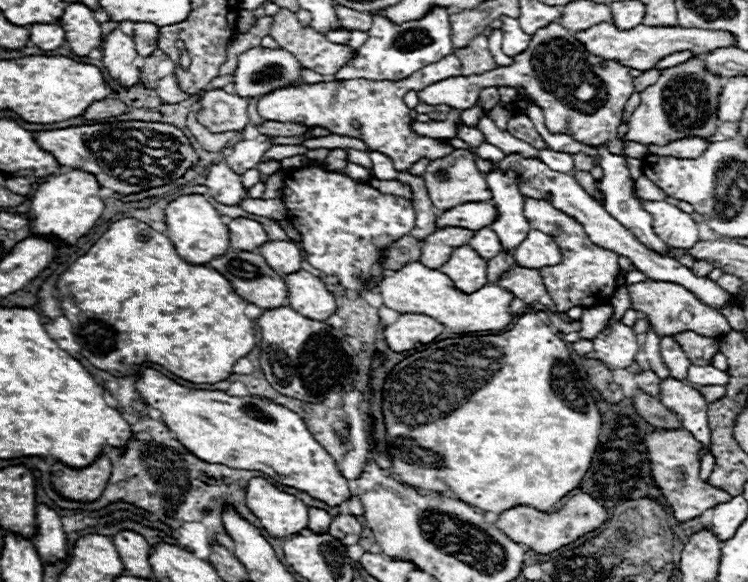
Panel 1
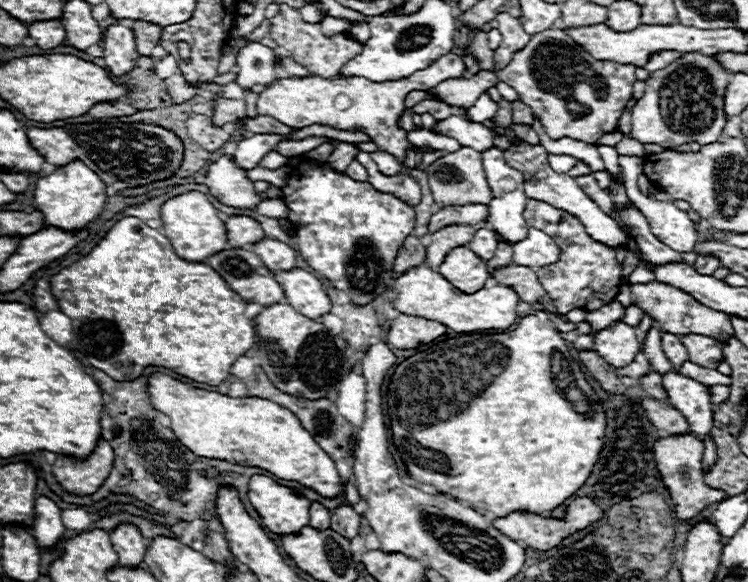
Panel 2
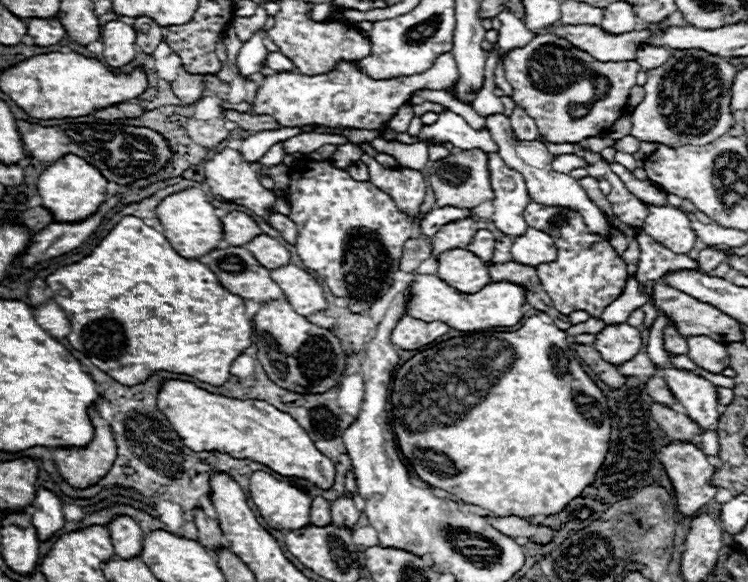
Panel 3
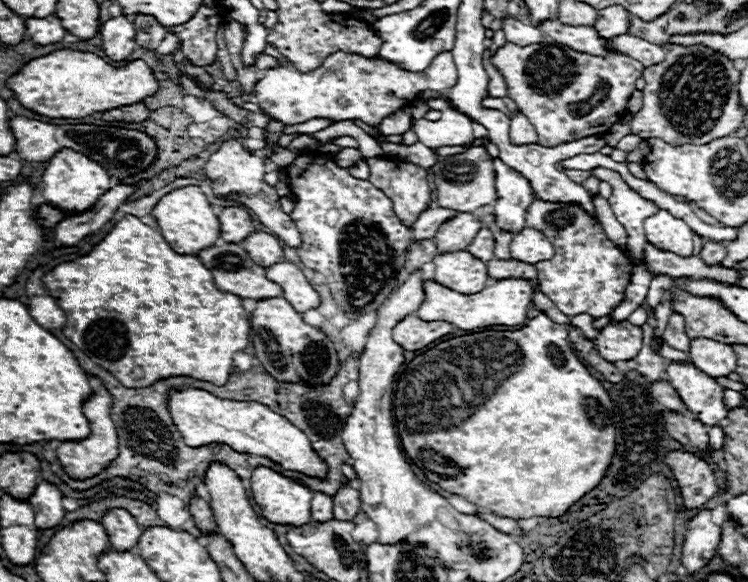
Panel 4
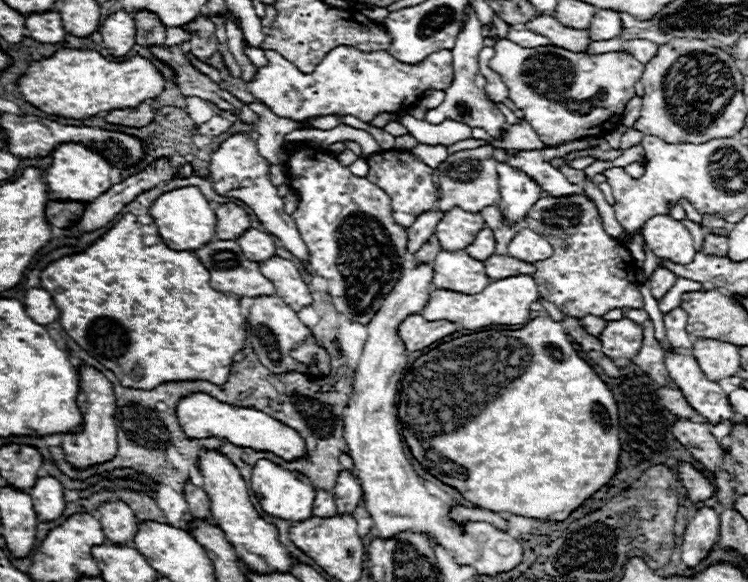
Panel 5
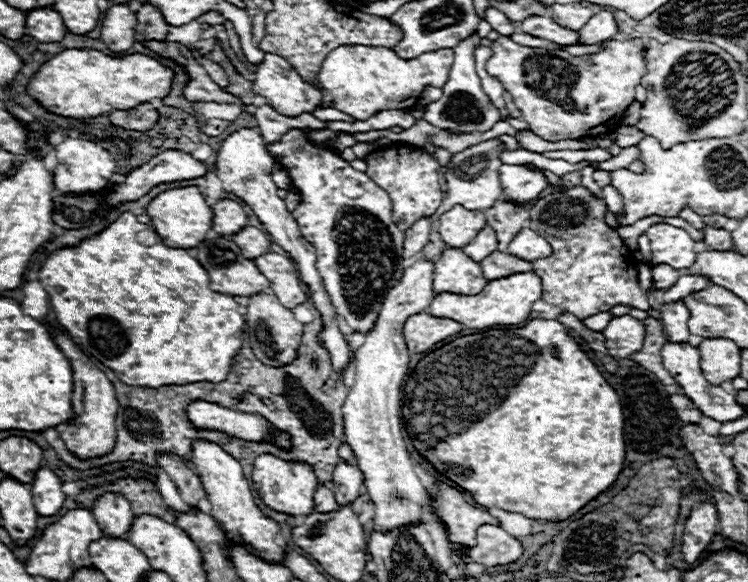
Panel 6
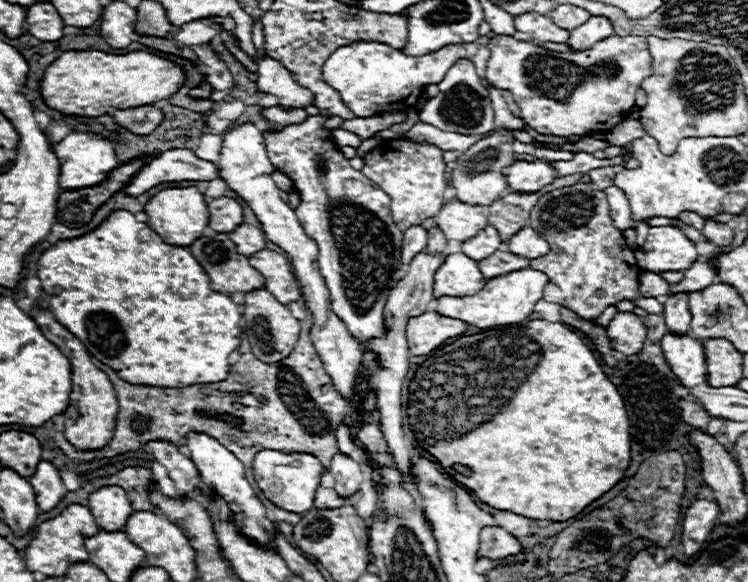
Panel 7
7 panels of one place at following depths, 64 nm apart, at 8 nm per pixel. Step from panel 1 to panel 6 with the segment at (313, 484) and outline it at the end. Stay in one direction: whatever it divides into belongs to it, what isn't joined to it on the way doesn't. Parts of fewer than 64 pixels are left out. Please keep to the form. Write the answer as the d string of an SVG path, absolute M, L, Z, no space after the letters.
M194 402L188 408L188 416L190 420L194 420L194 424L198 424L198 428L218 428L230 436L238 436L242 440L276 440L280 446L288 446L288 436L286 434L274 434L270 426L266 424L266 420L262 420L260 416L252 416L252 414L242 414L242 412L234 412L228 408L222 408L218 404L210 404L210 402Z

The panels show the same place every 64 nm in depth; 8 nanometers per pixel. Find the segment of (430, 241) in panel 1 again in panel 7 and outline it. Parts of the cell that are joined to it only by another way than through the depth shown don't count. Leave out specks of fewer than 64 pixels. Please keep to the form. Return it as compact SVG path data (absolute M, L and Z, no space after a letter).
M450 200L442 206L436 216L438 228L442 228L448 240L468 240L474 238L482 228L488 226L486 206L470 206L460 200Z

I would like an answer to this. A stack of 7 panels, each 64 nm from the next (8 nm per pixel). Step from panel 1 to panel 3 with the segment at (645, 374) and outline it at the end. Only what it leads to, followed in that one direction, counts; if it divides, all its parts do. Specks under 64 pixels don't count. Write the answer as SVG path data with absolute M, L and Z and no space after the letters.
M658 376L650 378L650 380L646 382L646 392L648 392L648 394L652 396L652 400L658 402L658 404L664 404L664 406L676 406L676 404L678 404L676 398L674 398L674 394L672 394L670 388L666 386L666 380L664 380L664 378L658 378Z

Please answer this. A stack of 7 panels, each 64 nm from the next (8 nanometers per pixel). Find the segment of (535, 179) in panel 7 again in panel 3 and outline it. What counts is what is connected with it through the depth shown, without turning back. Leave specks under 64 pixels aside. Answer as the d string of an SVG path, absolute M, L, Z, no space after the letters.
M488 154L488 164L490 164L490 182L492 182L492 188L494 188L494 214L492 214L492 220L494 220L494 226L496 228L502 228L502 232L510 232L510 236L522 236L522 232L526 232L526 222L524 222L524 208L526 204L530 204L530 194L528 194L528 188L526 188L526 182L522 178L520 172L508 168L502 158L498 154Z

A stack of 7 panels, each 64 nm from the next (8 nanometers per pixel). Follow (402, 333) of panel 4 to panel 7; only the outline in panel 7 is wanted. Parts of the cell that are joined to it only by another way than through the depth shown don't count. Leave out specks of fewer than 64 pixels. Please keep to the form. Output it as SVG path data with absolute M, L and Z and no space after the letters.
M424 312L422 316L410 318L406 326L406 338L412 356L430 354L444 340L460 336L468 328L466 322L442 316L438 312Z

